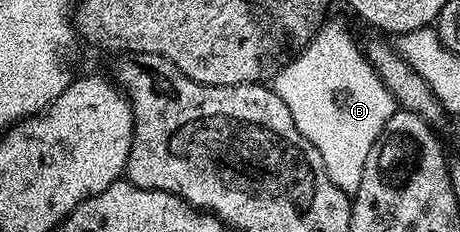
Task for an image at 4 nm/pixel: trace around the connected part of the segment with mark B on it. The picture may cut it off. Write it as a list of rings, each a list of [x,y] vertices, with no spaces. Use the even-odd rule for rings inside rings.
[[[325,22],[312,35],[311,40],[299,49],[300,57],[283,65],[272,77],[270,87],[286,102],[290,114],[294,118],[294,126],[322,154],[322,162],[326,166],[326,174],[330,174],[330,182],[343,192],[354,194],[358,190],[358,182],[362,182],[362,166],[366,162],[366,154],[370,154],[370,146],[382,134],[386,122],[398,110],[396,99],[382,82],[369,62],[367,55],[356,45],[356,40],[340,24]]]

